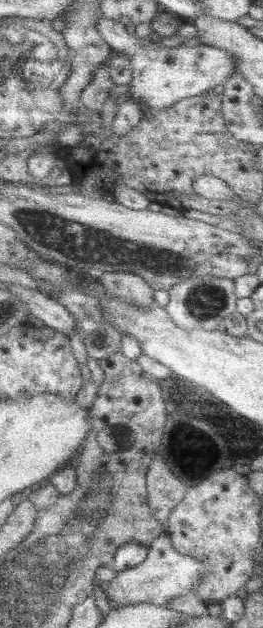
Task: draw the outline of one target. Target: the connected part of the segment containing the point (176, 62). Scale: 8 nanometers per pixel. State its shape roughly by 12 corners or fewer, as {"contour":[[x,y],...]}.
{"contour":[[104,16],[97,28],[129,58],[130,98],[160,111],[218,91],[236,72],[219,47],[144,46]]}

